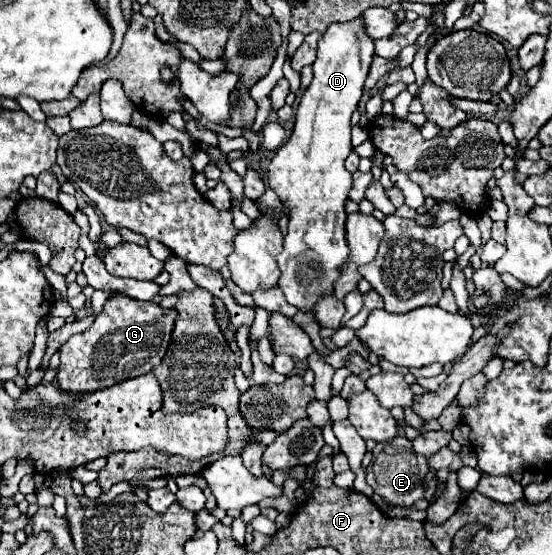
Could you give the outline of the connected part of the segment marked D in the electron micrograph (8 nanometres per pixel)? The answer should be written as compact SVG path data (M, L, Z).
M358 17L328 27L318 41L318 57L312 65L314 79L296 109L292 135L268 165L268 187L290 211L284 249L276 257L282 271L278 287L284 291L286 301L302 313L314 311L324 295L334 293L342 265L348 263L346 201L352 175L346 171L344 161L352 149L350 117L358 109L372 55L374 41L366 37Z

